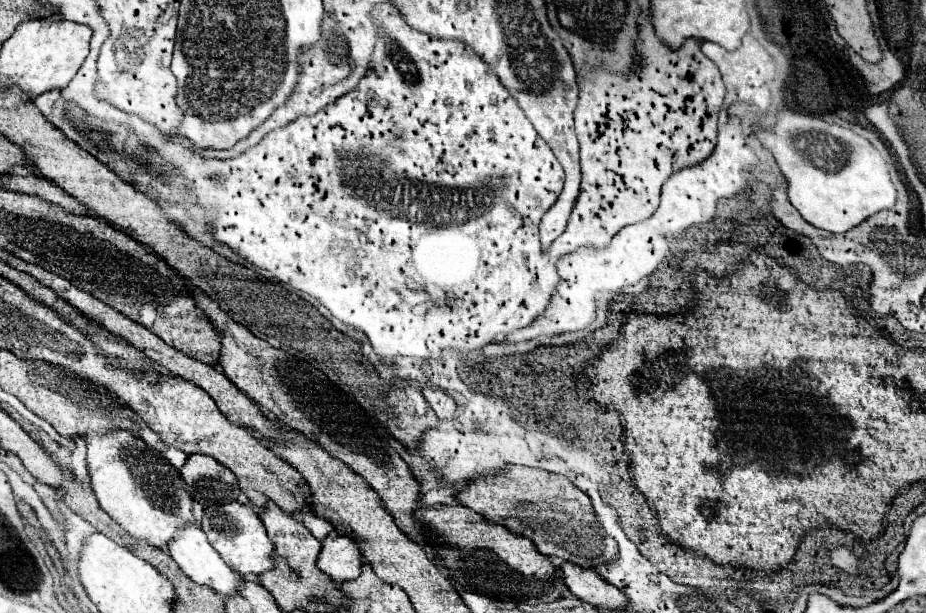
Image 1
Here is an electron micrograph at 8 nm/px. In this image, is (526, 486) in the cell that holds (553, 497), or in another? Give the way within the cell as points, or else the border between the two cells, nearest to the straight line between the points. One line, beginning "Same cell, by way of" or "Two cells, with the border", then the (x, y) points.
Same cell, by way of (540, 490)

